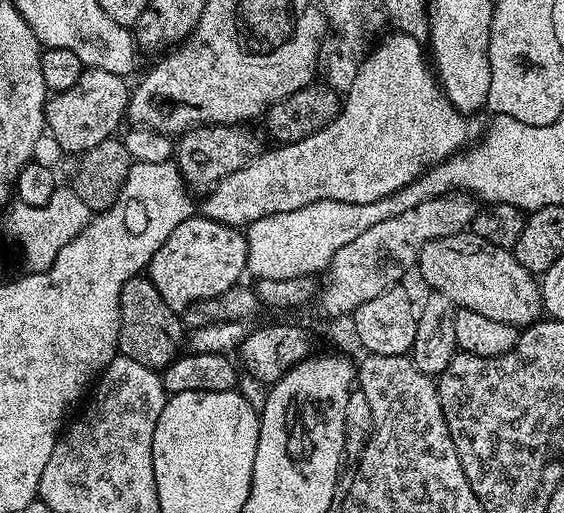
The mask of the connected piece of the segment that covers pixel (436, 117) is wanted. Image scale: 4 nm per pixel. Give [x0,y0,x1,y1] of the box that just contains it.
[203,31,482,227]

